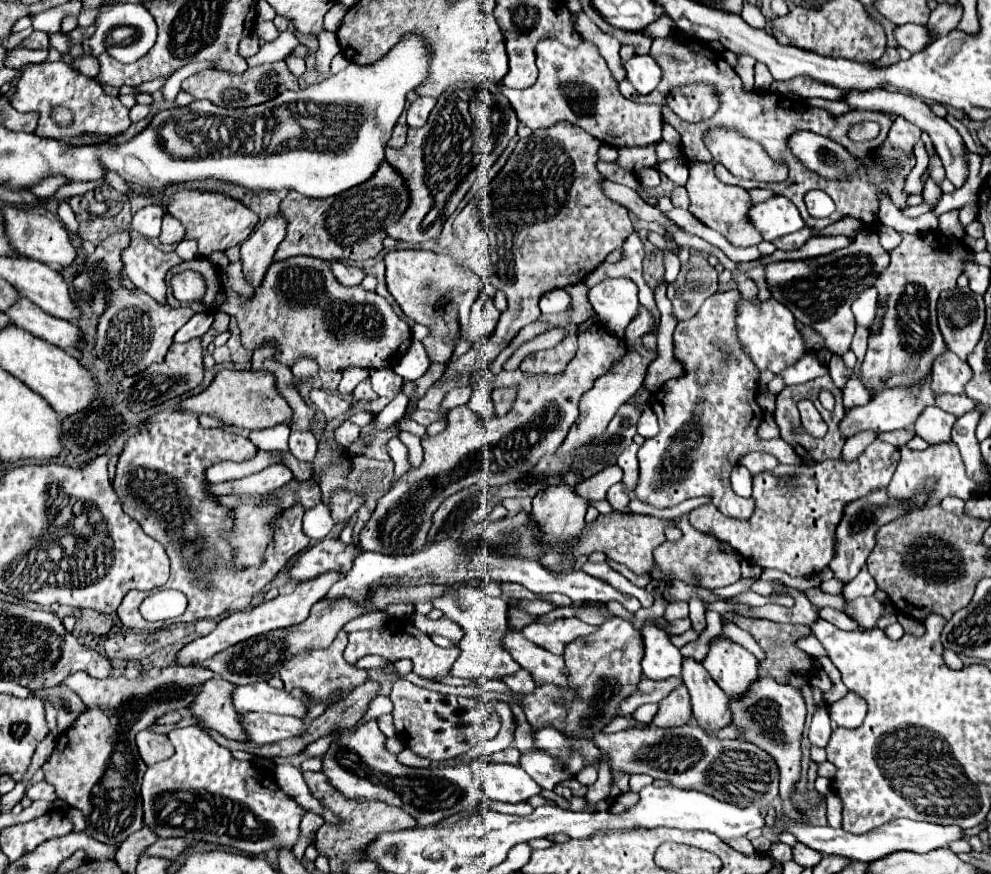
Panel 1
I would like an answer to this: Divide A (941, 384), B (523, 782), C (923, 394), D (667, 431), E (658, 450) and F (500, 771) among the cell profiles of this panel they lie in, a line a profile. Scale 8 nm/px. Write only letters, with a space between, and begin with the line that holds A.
A
B F
C
D E

